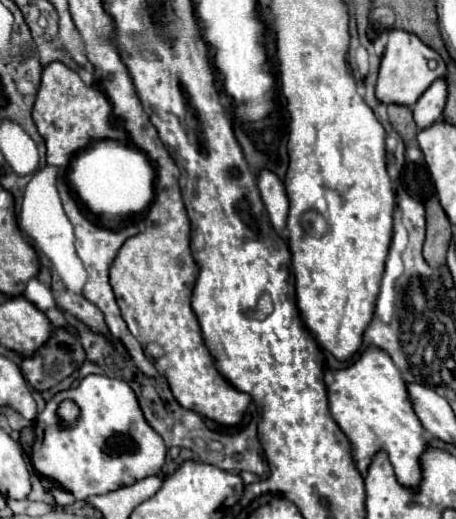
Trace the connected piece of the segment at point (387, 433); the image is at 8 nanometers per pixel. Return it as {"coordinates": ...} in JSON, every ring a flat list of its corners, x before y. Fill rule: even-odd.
{"coordinates":[[381,349,363,351,361,357,353,365,333,373,333,385,329,385,327,391,329,391,329,411,331,411,333,419,337,421,337,425,341,427,341,431,351,441,351,455,353,455,355,467,361,473,361,477,367,477,367,469,369,469,373,457,379,451,385,451,389,457,389,463,393,465,397,481,405,489,419,489,419,485,421,485,421,453,425,453,425,449,429,447,427,431,413,411,413,403,409,401,407,383,403,381,401,371,395,367,391,357]]}

